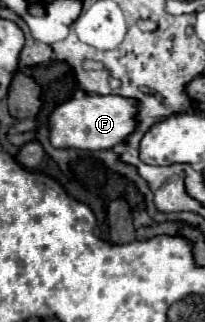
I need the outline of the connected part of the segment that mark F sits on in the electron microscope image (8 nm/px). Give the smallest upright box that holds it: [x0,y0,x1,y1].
[51,89,139,151]

